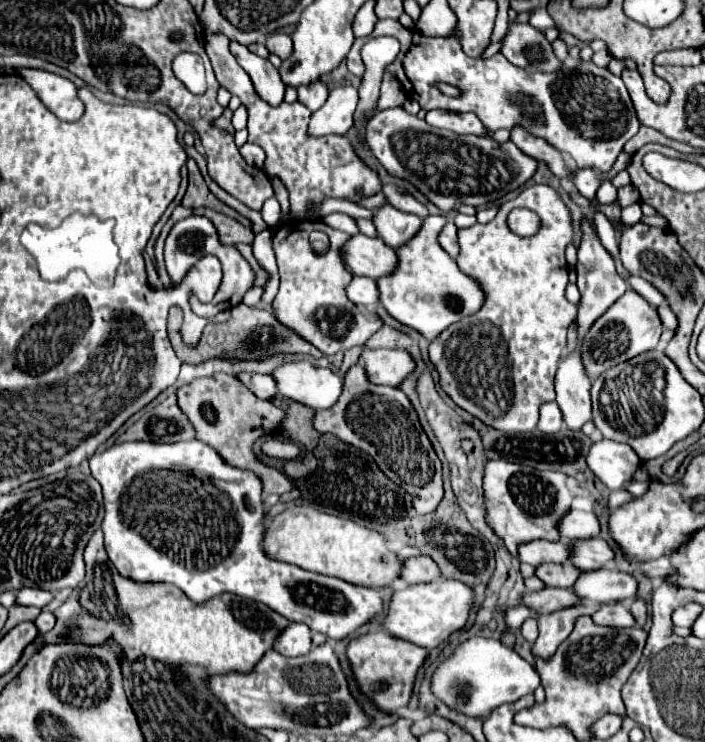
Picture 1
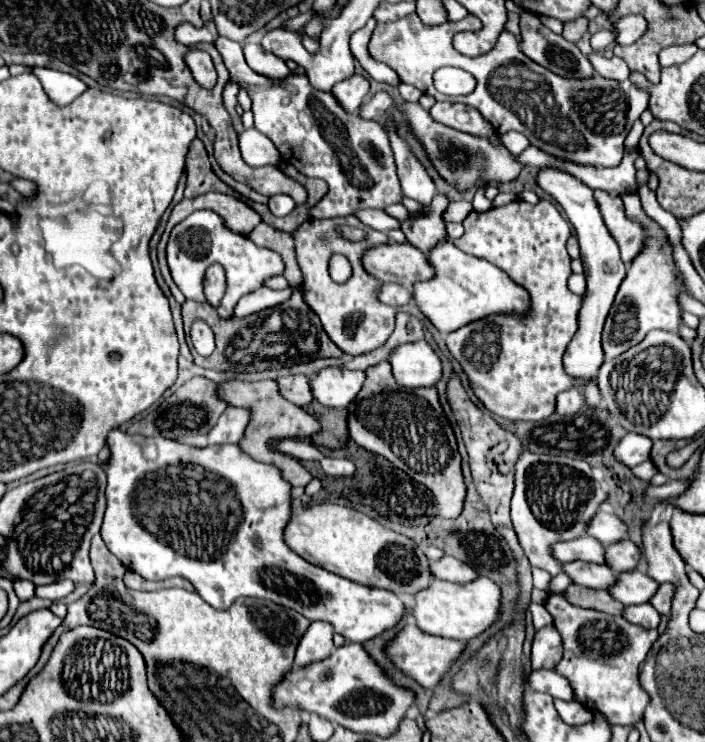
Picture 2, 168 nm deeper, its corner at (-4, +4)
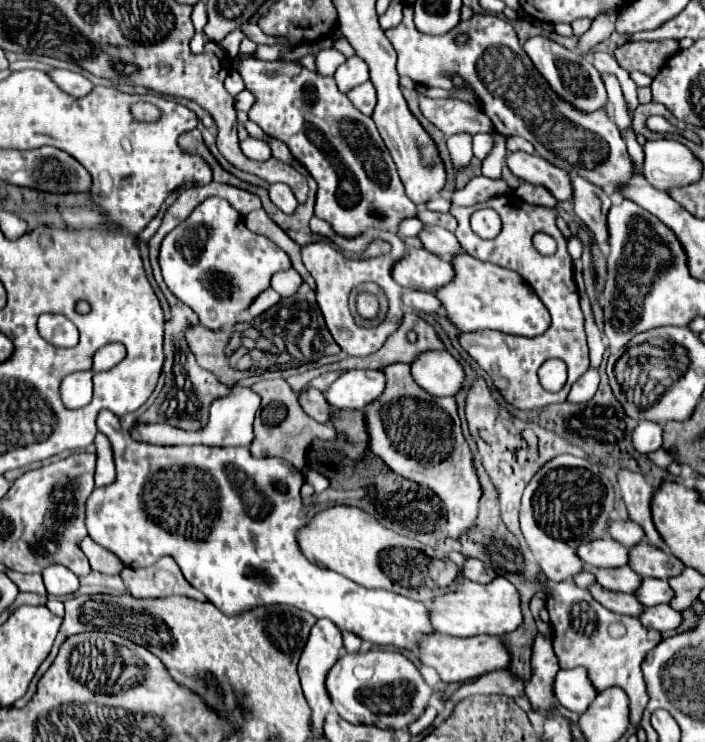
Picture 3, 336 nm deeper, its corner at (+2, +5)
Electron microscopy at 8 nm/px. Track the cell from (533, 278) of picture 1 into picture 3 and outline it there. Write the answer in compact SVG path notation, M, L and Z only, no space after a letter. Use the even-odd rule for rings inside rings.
M514 193L510 195L500 195L492 197L480 205L474 207L454 207L450 213L458 221L456 229L456 239L460 247L472 255L478 257L480 261L488 261L506 269L512 269L522 275L522 279L536 291L540 301L546 305L552 323L546 329L546 333L538 337L518 337L518 335L508 335L500 331L474 331L474 333L460 333L458 341L462 349L480 365L482 371L486 371L498 389L498 393L504 397L506 403L510 403L516 409L540 409L548 407L552 403L562 403L566 401L566 395L572 387L572 383L582 377L588 371L588 347L586 347L586 331L584 331L584 315L580 309L578 301L578 291L574 283L574 271L572 271L572 259L566 251L566 241L560 235L560 229L556 227L556 217L558 211L556 207L538 207L538 205L528 205ZM478 209L494 209L500 219L502 219L502 231L496 239L492 241L482 241L480 237L474 235L470 229L470 215ZM536 233L548 233L558 241L558 251L554 255L542 255L536 251L532 245L532 237ZM546 359L562 359L568 365L568 381L558 393L546 391L538 383L538 367Z

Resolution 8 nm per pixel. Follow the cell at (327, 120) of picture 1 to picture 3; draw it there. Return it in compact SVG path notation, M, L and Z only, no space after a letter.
M350 57L344 65L338 67L338 71L334 73L334 79L336 79L336 85L342 93L348 93L350 89L366 83L370 77L368 77L368 65L360 59L360 57Z

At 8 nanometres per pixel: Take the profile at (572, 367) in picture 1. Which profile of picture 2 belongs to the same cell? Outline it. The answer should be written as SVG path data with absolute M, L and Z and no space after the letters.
M548 166L548 168L538 170L536 184L544 192L548 192L564 208L564 212L568 214L568 220L572 222L572 226L578 234L582 262L584 262L584 274L588 280L588 290L584 294L584 304L580 310L580 328L578 328L576 336L572 338L572 342L568 344L568 350L564 354L564 370L570 376L578 376L586 382L598 374L598 370L604 362L600 334L602 334L608 310L610 310L614 296L618 292L618 286L624 280L626 266L620 260L620 250L616 248L616 242L612 240L608 228L604 228L604 220L600 216L600 210L598 210L598 204L592 196L592 190L584 182L580 182L576 176L572 176L564 170Z

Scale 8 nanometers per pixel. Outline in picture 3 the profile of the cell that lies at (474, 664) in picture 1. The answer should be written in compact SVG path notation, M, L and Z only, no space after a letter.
M582 667L568 669L568 671L560 669L554 677L552 693L562 707L574 713L584 713L588 705L594 701L594 697L598 695L586 675L586 669Z

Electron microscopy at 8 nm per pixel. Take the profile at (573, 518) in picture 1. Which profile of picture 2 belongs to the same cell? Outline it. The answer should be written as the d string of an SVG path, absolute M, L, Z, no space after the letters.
M600 510L592 518L592 524L588 528L588 534L590 536L596 536L604 546L624 540L626 538L626 532L628 532L628 526L620 518L612 516L612 514L604 512L604 510Z

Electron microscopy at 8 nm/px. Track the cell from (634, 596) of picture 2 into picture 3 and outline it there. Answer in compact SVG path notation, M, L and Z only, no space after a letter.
M642 579L642 587L638 587L634 595L638 595L638 601L644 607L650 607L658 603L668 603L672 597L672 589L664 579Z

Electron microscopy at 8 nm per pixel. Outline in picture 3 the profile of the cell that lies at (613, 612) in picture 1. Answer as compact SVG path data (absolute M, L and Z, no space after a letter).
M658 605L658 607L646 607L646 611L642 611L642 615L638 617L644 627L656 629L656 631L670 631L676 629L682 621L680 613L670 609L668 605Z

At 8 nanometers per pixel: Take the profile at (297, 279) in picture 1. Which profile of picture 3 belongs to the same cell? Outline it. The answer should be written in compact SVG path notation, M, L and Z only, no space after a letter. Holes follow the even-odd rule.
M386 233L384 241L388 241L392 245L392 251L386 253L386 255L378 255L378 257L348 257L348 255L336 251L334 247L330 247L328 243L322 243L322 241L302 247L302 261L304 261L306 269L310 271L310 275L316 281L318 307L320 307L320 311L324 315L328 331L332 333L334 341L340 345L340 349L346 355L370 355L370 353L378 351L384 345L384 339L388 335L392 335L394 329L398 329L398 325L402 321L402 309L400 309L402 287L398 283L394 283L394 279L390 277L390 269L404 255L404 243L394 233ZM366 281L378 283L378 287L382 287L384 295L388 297L386 319L376 327L356 325L352 313L348 311L348 295L350 295L350 291L354 287L360 287Z

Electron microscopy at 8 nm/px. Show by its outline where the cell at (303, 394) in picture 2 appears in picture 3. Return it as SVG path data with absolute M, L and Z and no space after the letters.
M318 389L298 391L298 401L312 419L316 419L320 423L330 423L330 407Z

